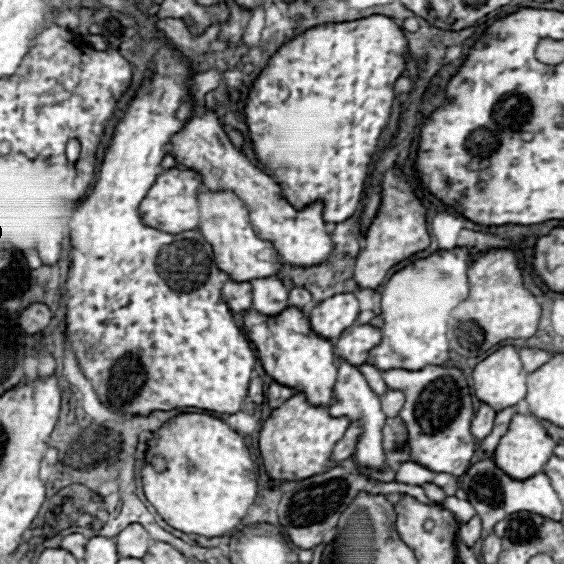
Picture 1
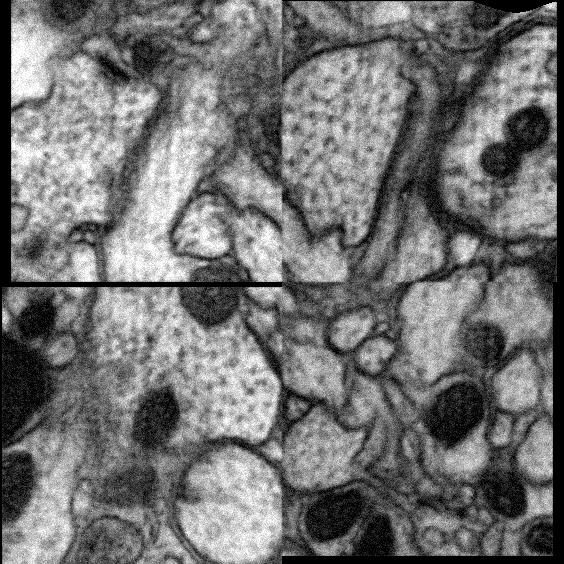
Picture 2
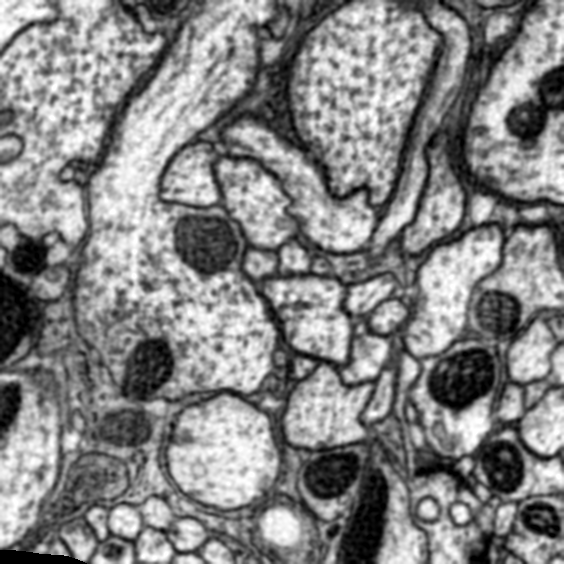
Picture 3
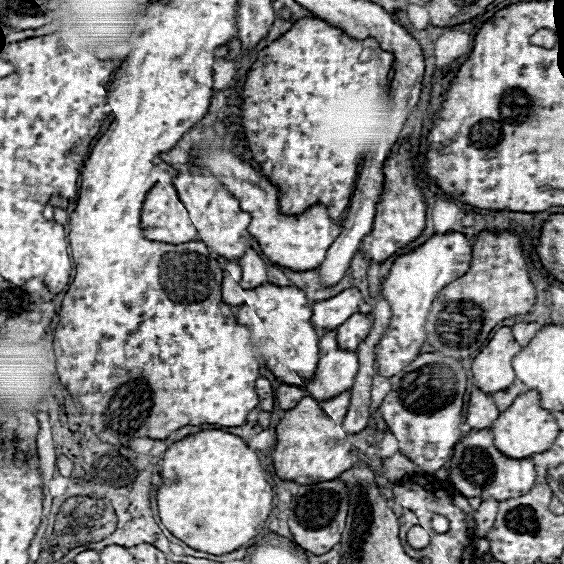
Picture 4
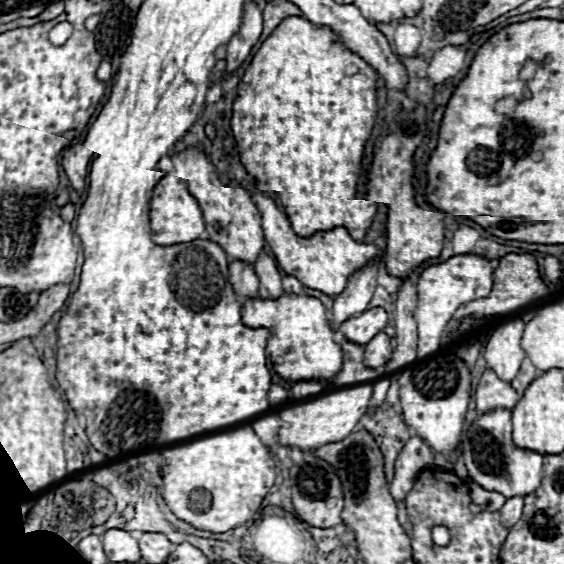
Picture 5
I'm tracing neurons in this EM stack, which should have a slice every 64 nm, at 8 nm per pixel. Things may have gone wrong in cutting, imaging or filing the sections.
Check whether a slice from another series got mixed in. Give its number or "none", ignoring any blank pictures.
none

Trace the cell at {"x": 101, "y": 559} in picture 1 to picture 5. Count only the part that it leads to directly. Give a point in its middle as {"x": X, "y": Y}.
{"x": 121, "y": 547}

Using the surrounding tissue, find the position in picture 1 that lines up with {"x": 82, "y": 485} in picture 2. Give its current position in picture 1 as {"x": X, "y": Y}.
{"x": 51, "y": 452}

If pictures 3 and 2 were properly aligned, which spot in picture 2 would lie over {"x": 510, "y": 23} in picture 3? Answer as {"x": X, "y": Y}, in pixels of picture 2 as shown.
{"x": 479, "y": 68}

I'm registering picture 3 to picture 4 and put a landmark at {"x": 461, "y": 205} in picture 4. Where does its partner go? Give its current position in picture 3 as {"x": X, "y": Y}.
{"x": 498, "y": 195}

